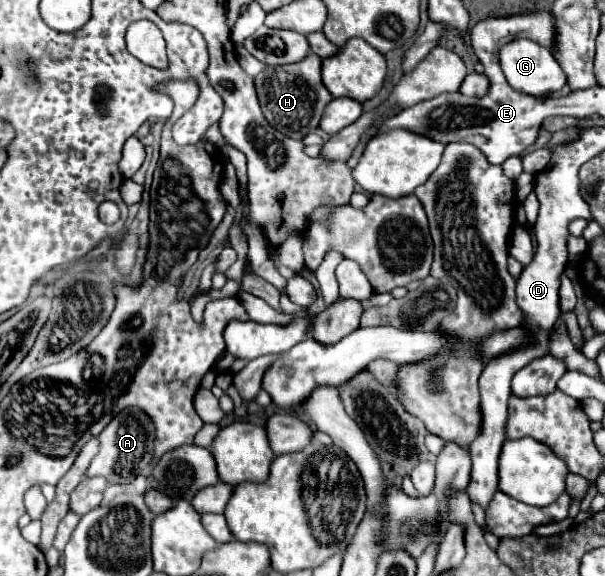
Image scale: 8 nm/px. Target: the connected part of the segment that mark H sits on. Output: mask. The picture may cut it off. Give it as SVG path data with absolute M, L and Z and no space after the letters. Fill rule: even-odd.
M315 54L305 56L301 62L285 64L279 68L265 66L265 70L255 76L255 88L267 122L281 134L295 140L303 140L307 134L317 130L323 108L333 98L321 80L321 58Z

